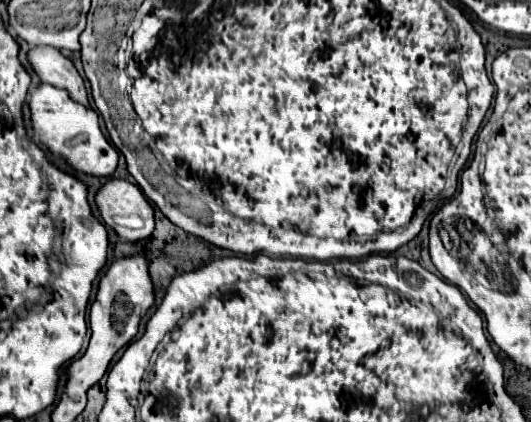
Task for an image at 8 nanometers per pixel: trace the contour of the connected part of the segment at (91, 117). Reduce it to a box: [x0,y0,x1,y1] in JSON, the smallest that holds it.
[29,83,119,177]

